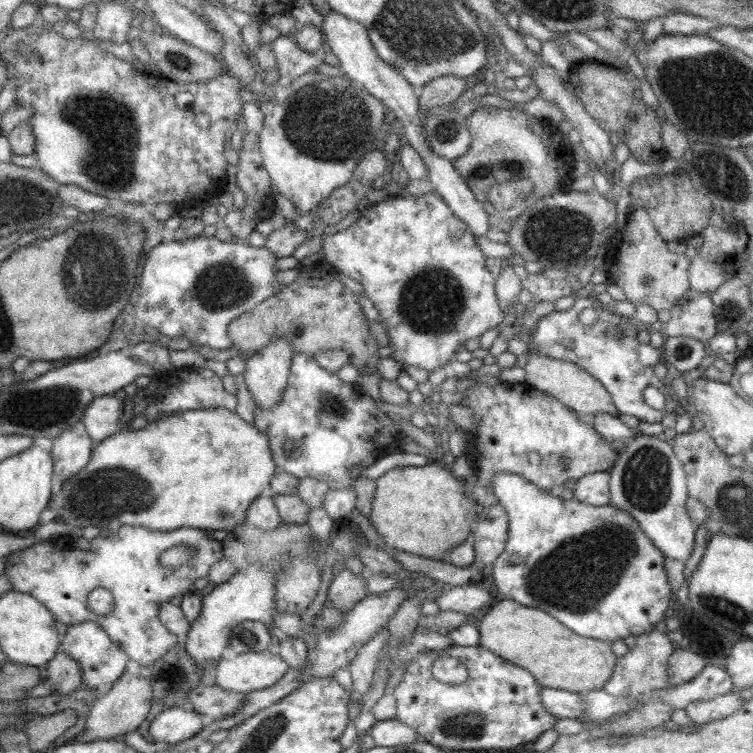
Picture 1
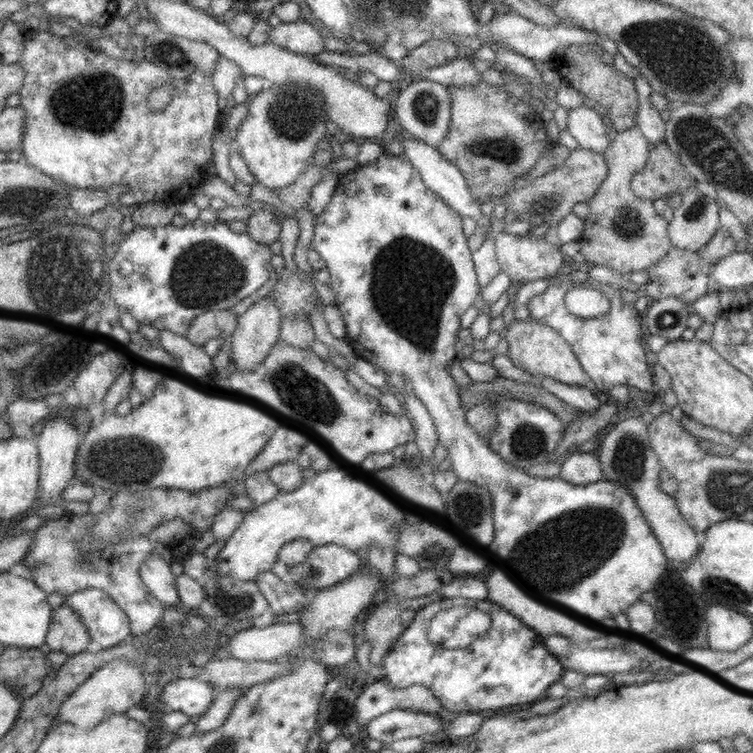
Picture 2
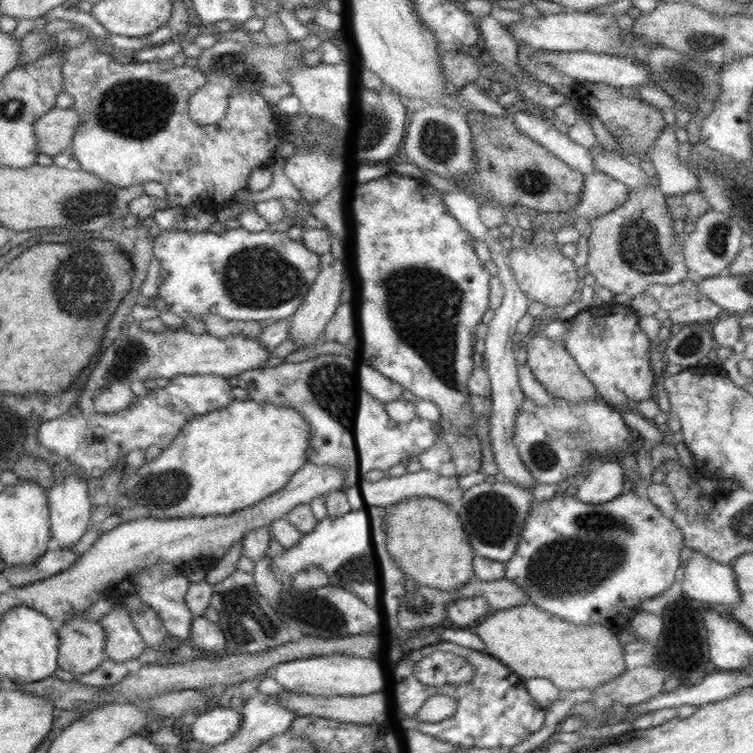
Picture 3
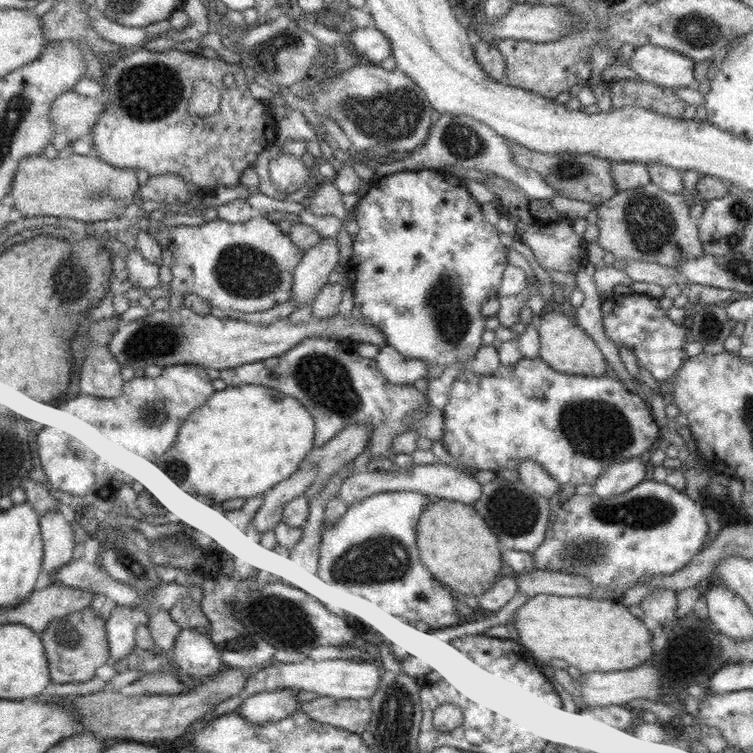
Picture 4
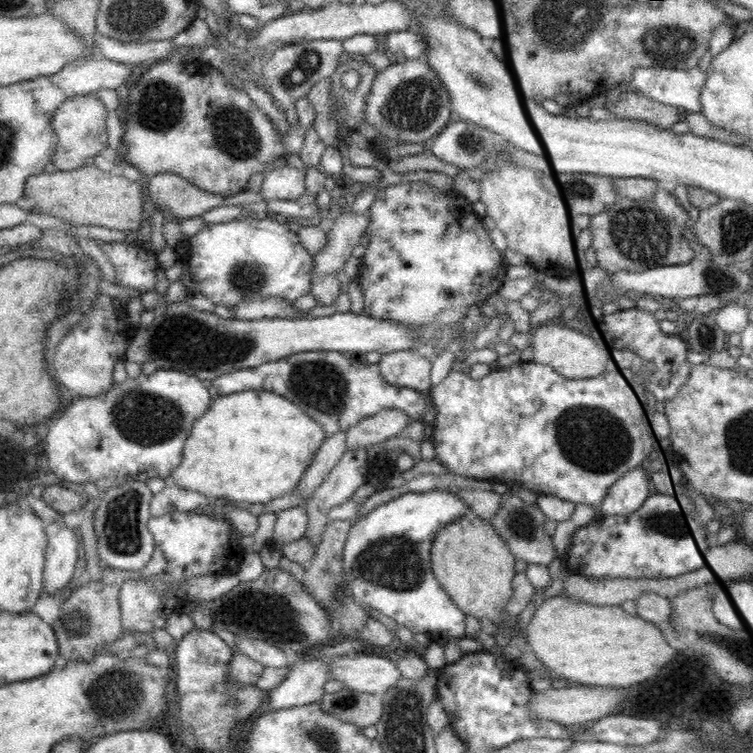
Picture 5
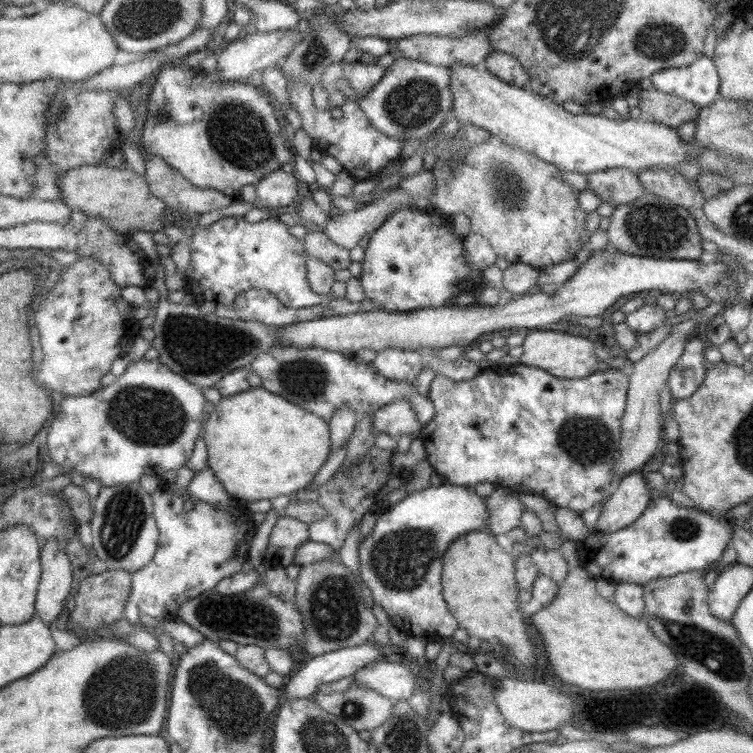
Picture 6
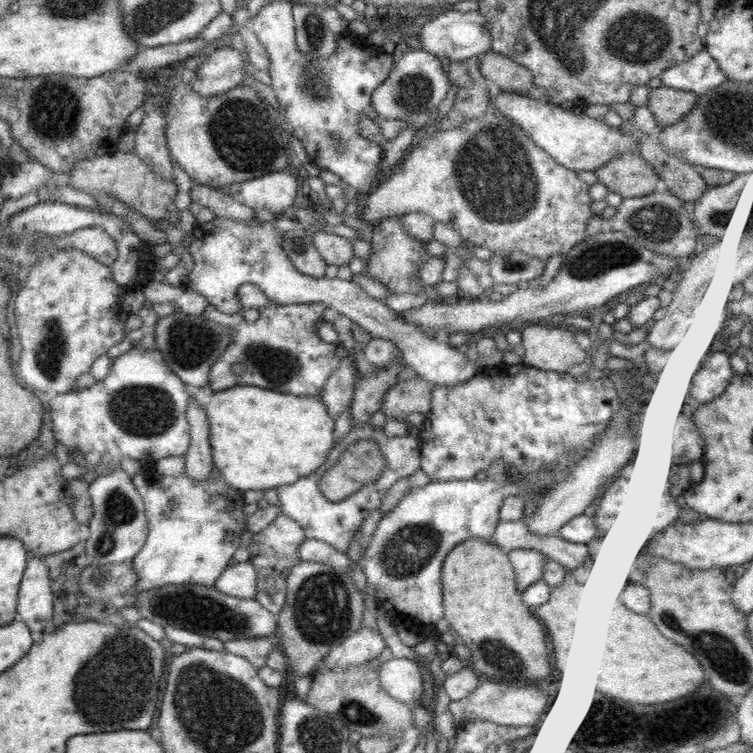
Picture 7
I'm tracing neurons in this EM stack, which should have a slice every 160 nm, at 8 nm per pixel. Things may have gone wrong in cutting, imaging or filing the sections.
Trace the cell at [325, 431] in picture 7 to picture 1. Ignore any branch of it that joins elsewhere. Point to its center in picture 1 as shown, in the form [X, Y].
[201, 469]

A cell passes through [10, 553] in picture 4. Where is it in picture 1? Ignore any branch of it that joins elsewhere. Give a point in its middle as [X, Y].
[18, 489]

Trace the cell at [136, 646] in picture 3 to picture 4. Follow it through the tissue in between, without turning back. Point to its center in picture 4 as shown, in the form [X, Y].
[121, 624]

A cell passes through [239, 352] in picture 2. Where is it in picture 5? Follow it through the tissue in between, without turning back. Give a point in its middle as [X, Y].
[344, 235]

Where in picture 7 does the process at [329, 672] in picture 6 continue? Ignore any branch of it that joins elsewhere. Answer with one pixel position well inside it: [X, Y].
[363, 646]

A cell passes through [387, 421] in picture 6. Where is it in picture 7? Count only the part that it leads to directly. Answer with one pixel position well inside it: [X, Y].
[406, 396]

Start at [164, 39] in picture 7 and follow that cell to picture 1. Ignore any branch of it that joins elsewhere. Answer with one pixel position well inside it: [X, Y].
[113, 21]

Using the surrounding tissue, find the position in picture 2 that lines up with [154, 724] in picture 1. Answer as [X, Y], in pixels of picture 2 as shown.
[150, 696]

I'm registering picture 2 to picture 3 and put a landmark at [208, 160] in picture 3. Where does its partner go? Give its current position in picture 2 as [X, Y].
[168, 149]

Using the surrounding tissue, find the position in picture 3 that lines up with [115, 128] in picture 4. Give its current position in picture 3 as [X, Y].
[117, 139]

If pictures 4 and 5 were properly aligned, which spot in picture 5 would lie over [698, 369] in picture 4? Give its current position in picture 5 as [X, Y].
[686, 384]

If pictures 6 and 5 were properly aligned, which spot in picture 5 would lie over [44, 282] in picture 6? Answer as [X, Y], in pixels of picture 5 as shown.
[45, 281]

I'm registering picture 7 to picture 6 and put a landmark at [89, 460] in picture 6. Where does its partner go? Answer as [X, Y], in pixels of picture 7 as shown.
[79, 456]

